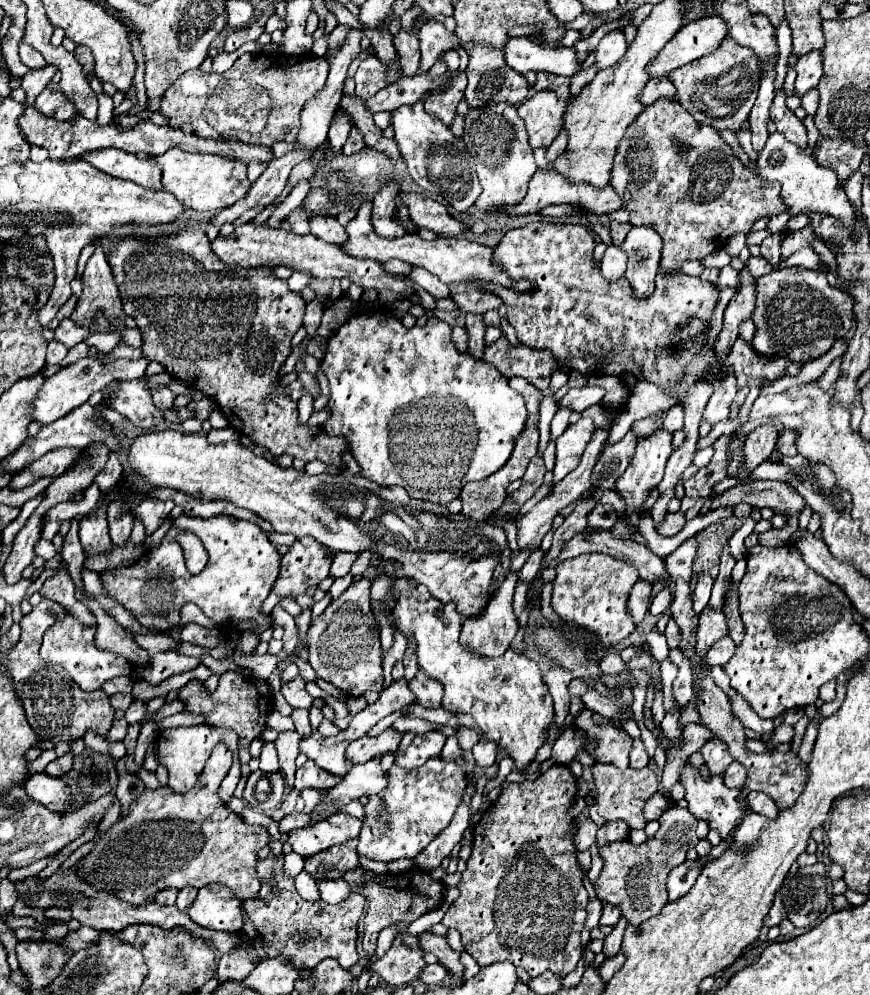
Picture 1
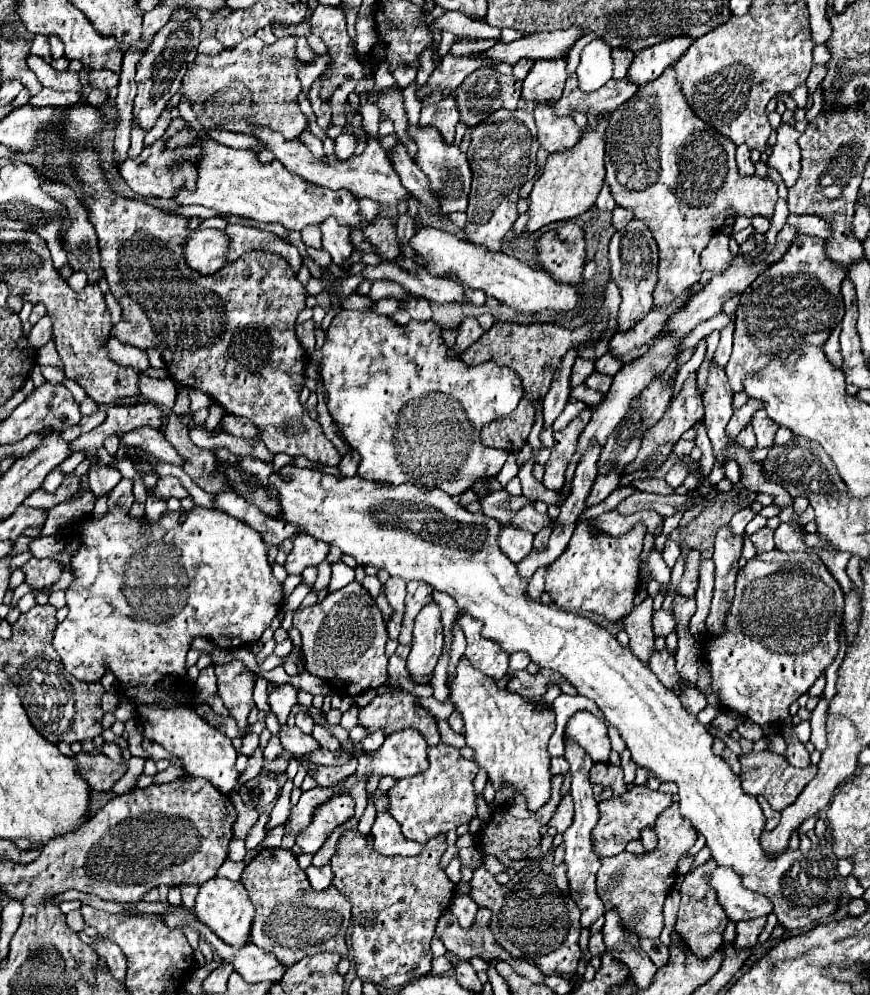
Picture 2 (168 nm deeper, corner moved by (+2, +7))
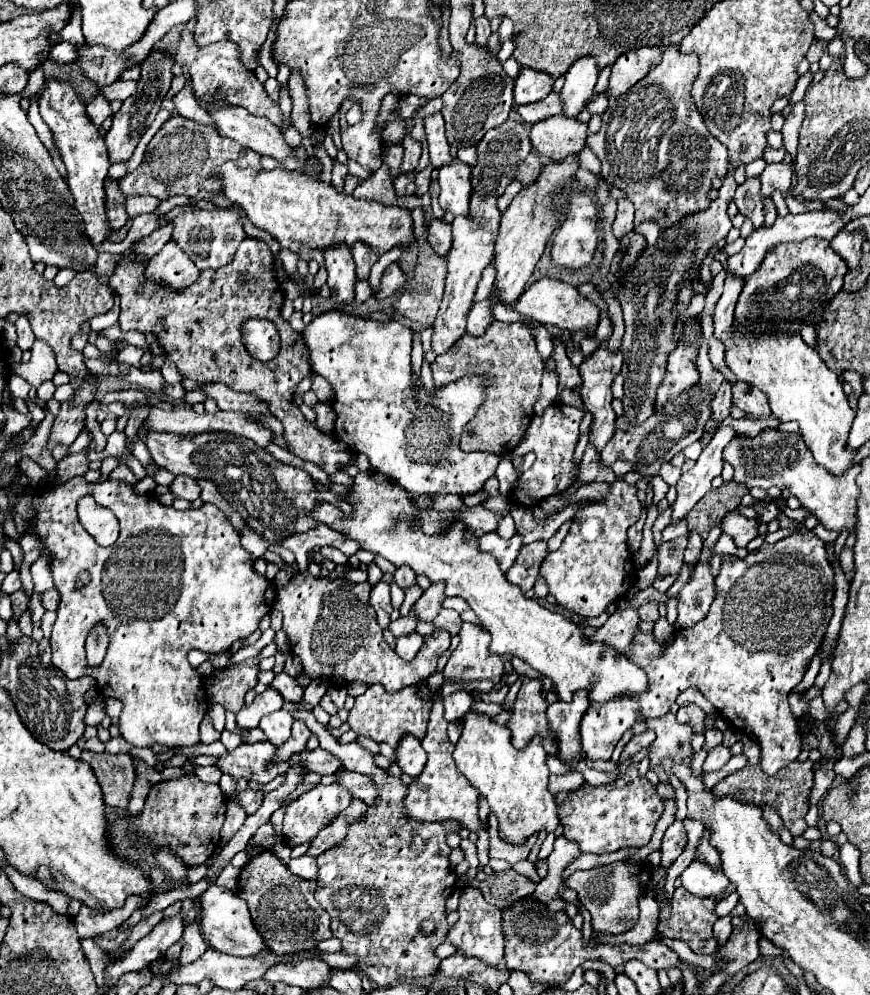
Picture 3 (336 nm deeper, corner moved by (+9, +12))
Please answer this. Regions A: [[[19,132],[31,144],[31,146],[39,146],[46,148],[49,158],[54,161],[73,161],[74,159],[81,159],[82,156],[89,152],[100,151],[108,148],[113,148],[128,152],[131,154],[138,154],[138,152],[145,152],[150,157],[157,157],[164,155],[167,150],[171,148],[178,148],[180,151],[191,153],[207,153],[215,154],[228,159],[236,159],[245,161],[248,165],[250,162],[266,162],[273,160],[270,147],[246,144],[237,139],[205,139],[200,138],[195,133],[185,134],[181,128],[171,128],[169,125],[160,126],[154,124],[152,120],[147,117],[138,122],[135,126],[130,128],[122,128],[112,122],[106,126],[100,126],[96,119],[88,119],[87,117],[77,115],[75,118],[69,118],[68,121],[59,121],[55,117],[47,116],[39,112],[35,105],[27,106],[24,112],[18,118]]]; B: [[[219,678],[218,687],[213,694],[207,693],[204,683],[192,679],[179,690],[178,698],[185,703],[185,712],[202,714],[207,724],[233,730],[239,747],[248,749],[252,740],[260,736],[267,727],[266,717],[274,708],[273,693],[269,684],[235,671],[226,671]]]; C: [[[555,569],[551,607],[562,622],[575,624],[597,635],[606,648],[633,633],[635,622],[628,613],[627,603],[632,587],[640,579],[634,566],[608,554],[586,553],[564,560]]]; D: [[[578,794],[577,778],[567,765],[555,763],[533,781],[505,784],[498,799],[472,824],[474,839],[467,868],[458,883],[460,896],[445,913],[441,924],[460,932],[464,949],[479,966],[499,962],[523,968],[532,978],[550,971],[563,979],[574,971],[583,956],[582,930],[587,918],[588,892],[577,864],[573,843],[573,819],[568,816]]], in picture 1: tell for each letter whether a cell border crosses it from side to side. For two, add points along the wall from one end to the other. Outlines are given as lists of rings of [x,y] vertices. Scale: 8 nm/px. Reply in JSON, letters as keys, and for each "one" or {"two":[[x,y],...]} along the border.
{"A":"one","B":"one","C":"one","D":"one"}

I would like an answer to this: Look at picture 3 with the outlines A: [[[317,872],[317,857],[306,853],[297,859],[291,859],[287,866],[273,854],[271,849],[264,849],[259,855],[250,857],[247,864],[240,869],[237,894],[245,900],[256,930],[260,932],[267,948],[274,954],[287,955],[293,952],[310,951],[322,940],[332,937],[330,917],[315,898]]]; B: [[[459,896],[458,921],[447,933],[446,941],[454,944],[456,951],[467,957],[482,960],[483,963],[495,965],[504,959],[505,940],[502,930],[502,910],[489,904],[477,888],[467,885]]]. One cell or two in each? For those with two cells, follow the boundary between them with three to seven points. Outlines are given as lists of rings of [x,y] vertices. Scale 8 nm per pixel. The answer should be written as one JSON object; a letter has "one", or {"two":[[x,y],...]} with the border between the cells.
{"A":{"two":[[288,866],[288,869],[294,875],[314,880]]},"B":"one"}

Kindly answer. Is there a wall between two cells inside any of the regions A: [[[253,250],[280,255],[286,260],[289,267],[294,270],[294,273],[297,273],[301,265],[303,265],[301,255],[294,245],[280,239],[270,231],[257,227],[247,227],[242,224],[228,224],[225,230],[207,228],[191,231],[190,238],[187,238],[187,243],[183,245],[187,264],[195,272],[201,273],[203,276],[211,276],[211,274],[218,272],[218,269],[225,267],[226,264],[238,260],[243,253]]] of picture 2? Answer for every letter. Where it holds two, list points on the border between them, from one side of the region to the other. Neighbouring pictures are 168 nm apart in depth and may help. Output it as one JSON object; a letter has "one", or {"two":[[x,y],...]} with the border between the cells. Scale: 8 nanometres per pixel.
{"A":{"two":[[225,230],[224,232],[229,238],[229,246],[225,254],[227,263]]}}

